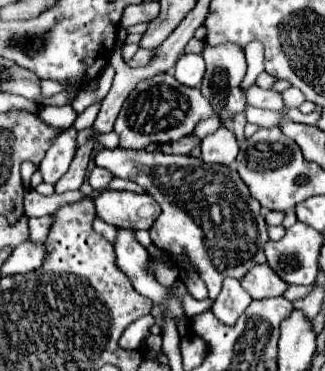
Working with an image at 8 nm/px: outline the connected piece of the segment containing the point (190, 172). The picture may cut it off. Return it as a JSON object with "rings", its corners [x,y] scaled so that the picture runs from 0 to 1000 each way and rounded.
{"rings":[[[314,402],[289,423],[302,450],[332,456],[351,477],[382,477],[400,488],[418,488],[443,504],[449,520],[462,520],[498,558],[498,574],[474,612],[462,617],[462,639],[486,671],[505,682],[578,682],[597,720],[615,730],[615,747],[628,752],[646,806],[658,811],[677,790],[683,757],[695,747],[745,752],[763,725],[775,725],[788,709],[812,709],[812,655],[825,650],[825,606],[812,585],[800,580],[800,553],[769,531],[769,515],[757,493],[732,477],[726,456],[695,445],[646,445],[622,429],[566,423],[566,418],[505,418],[498,407],[412,407],[412,402]]]}

